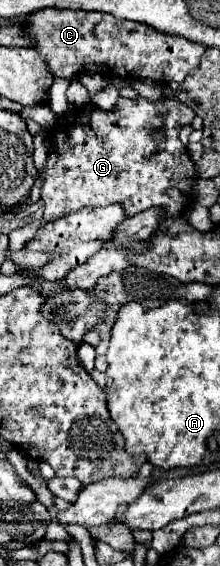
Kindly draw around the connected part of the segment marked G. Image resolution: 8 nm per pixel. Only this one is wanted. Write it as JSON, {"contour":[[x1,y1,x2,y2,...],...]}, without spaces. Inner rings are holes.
{"contour":[[119,97,113,109,89,109,79,113,73,125,70,116,59,118,54,129,62,132,67,124,67,142,49,143,47,149,41,185,41,201,45,205,43,219,51,221,83,207,111,203,123,205,127,217,151,207,161,207,163,219,183,215,191,203,191,189,197,175,195,163,179,141,179,129,191,123,193,117,191,107,177,99,153,103,143,97],[153,131,163,131,165,141,157,145,151,137]]}

